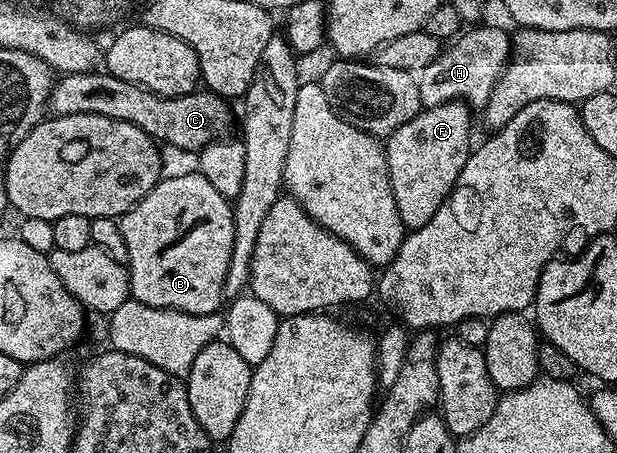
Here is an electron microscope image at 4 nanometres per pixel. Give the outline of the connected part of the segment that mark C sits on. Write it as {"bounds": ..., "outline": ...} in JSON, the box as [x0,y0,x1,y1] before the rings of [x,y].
{"bounds":[49,69,232,153],"outline":[[[103,69],[72,75],[60,74],[54,80],[49,100],[52,116],[93,113],[101,117],[113,117],[117,121],[129,121],[129,125],[137,125],[137,129],[160,144],[168,143],[179,151],[192,153],[198,153],[216,139],[232,134],[231,111],[227,107],[230,107],[228,100],[206,89],[196,89],[189,95],[170,99],[164,95],[155,95],[129,81],[121,81],[121,77],[113,77]]]}

